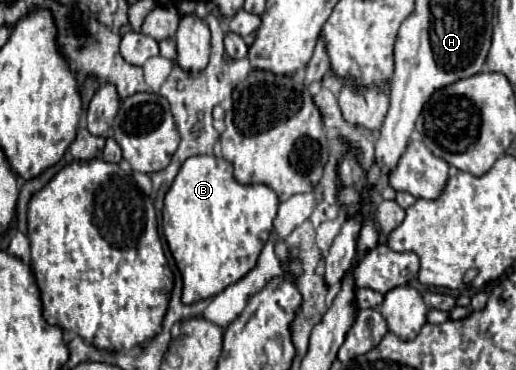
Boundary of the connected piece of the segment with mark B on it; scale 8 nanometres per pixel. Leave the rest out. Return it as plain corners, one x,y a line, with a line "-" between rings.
197,155
189,157
189,161
183,163
165,195
163,207
163,233
169,251
177,261
177,269
183,277
183,303
191,305
215,297
225,287
243,279
255,267
257,257
273,229
277,205
277,193
273,193
273,189
269,189
267,185
239,185
233,179
233,167
227,159
217,159
213,155

